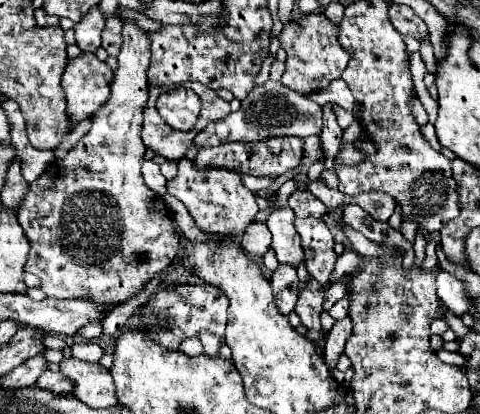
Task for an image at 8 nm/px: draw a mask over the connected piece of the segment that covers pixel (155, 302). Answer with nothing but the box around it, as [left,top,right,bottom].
[141,284,229,350]

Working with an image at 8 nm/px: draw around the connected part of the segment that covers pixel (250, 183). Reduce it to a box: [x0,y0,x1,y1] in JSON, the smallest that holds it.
[241,175,267,192]

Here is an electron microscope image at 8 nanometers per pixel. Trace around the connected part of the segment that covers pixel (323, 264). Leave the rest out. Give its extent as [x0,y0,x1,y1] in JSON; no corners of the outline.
[295,218,337,284]

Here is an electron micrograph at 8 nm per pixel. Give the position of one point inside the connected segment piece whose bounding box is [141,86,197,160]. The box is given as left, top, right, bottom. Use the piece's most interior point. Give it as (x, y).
(158, 135)

